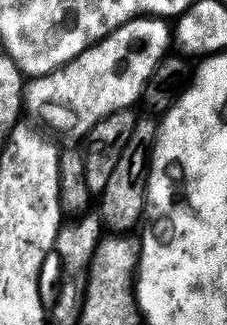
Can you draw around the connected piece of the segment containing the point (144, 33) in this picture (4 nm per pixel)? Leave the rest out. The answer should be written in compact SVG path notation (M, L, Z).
M135 18L108 38L103 38L97 46L82 52L82 56L70 60L70 64L41 78L31 79L24 92L27 113L32 113L37 123L45 122L60 134L87 139L100 121L120 110L132 110L135 102L143 99L150 76L154 76L173 42L173 27L165 19Z

